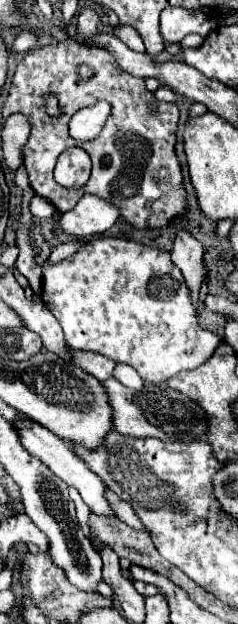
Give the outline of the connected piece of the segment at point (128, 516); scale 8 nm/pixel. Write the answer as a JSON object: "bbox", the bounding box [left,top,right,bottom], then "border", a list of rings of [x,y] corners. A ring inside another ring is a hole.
{"bbox":[105,490,145,528],"border":[[[105,490],[105,498],[107,498],[107,502],[113,506],[113,510],[117,512],[117,518],[119,520],[123,520],[125,524],[129,524],[129,526],[133,526],[133,528],[145,528],[143,524],[141,524],[141,520],[135,516],[135,512],[133,512],[133,508],[127,504],[127,502],[123,502],[113,490]]]}

